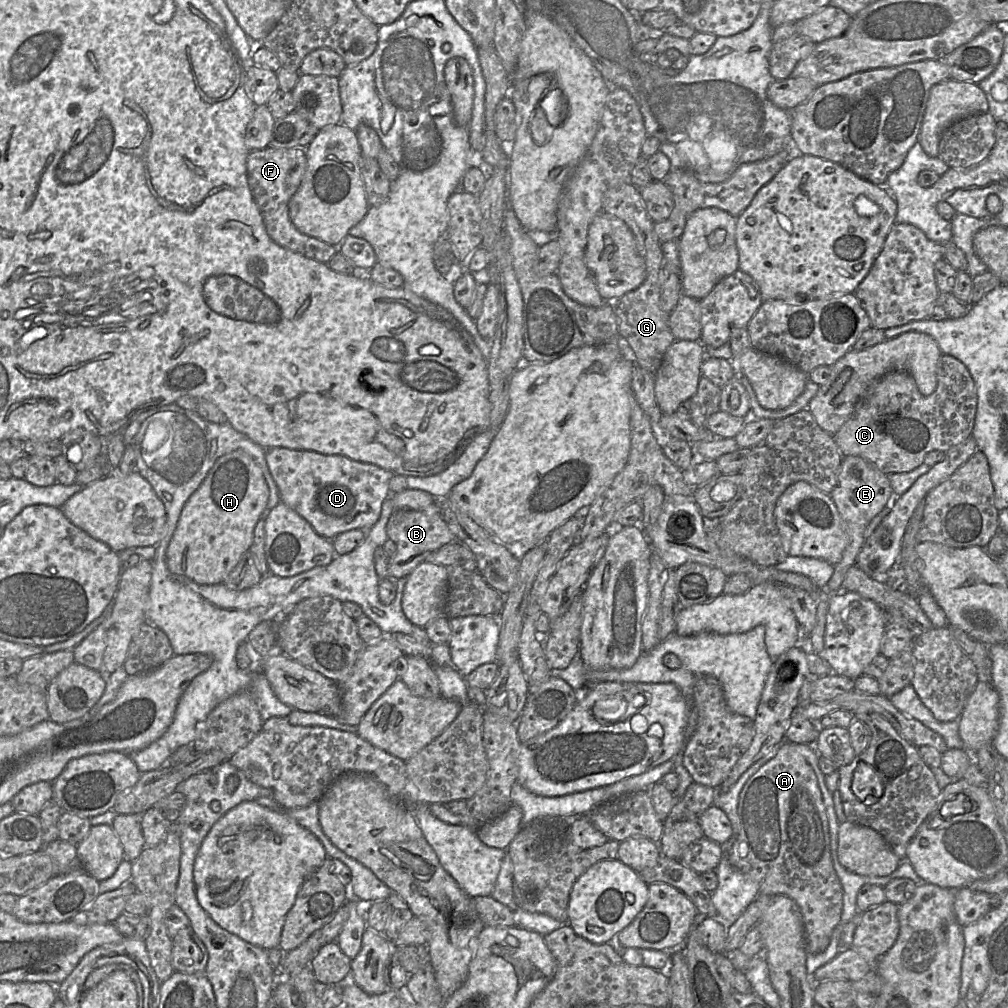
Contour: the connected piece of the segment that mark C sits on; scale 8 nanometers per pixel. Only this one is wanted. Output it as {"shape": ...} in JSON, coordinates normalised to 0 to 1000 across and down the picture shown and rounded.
{"shape":[[[936,351],[930,360],[929,365],[930,382],[928,388],[922,393],[916,393],[908,380],[906,374],[899,368],[885,367],[868,377],[863,384],[860,386],[858,391],[850,399],[845,412],[841,417],[833,424],[830,430],[826,433],[828,440],[836,453],[838,452],[851,452],[857,456],[866,460],[870,465],[879,471],[903,468],[913,462],[917,458],[917,454],[920,449],[926,446],[933,446],[935,448],[939,448],[943,443],[948,442],[953,439],[961,433],[963,433],[968,406],[969,406],[969,389],[967,385],[966,378],[958,365],[958,363],[945,353]]]}

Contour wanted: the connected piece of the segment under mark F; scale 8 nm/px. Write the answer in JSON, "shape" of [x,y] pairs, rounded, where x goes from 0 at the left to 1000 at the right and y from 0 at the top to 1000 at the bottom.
{"shape":[[[265,146],[248,150],[245,157],[246,183],[259,210],[264,229],[273,241],[305,256],[325,261],[334,251],[335,246],[299,231],[291,223],[287,213],[287,200],[299,183],[304,166],[305,157],[302,147]]]}

